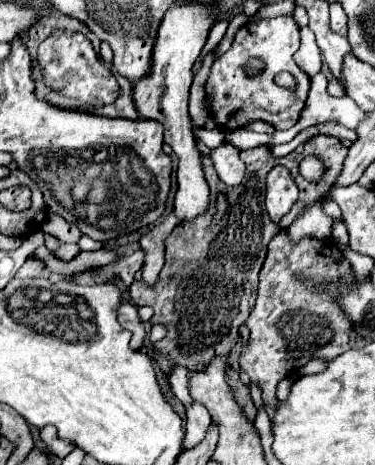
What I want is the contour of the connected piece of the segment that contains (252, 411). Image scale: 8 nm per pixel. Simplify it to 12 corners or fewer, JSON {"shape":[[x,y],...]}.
{"shape":[[237,371],[229,373],[229,385],[237,403],[245,409],[247,419],[255,419],[257,409],[251,403],[249,387]]}

